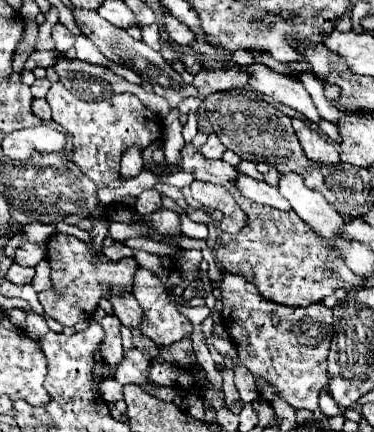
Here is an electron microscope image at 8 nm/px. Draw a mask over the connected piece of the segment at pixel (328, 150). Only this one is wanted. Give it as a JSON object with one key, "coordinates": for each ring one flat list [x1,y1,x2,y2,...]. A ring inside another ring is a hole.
{"coordinates":[[293,118,291,122,293,122,295,134,297,134,297,138,299,138,299,142,301,142,307,158,311,158,315,162,323,162,323,164,337,164,339,162,339,152,333,146,333,142,329,142,319,132,311,130,305,120]]}

